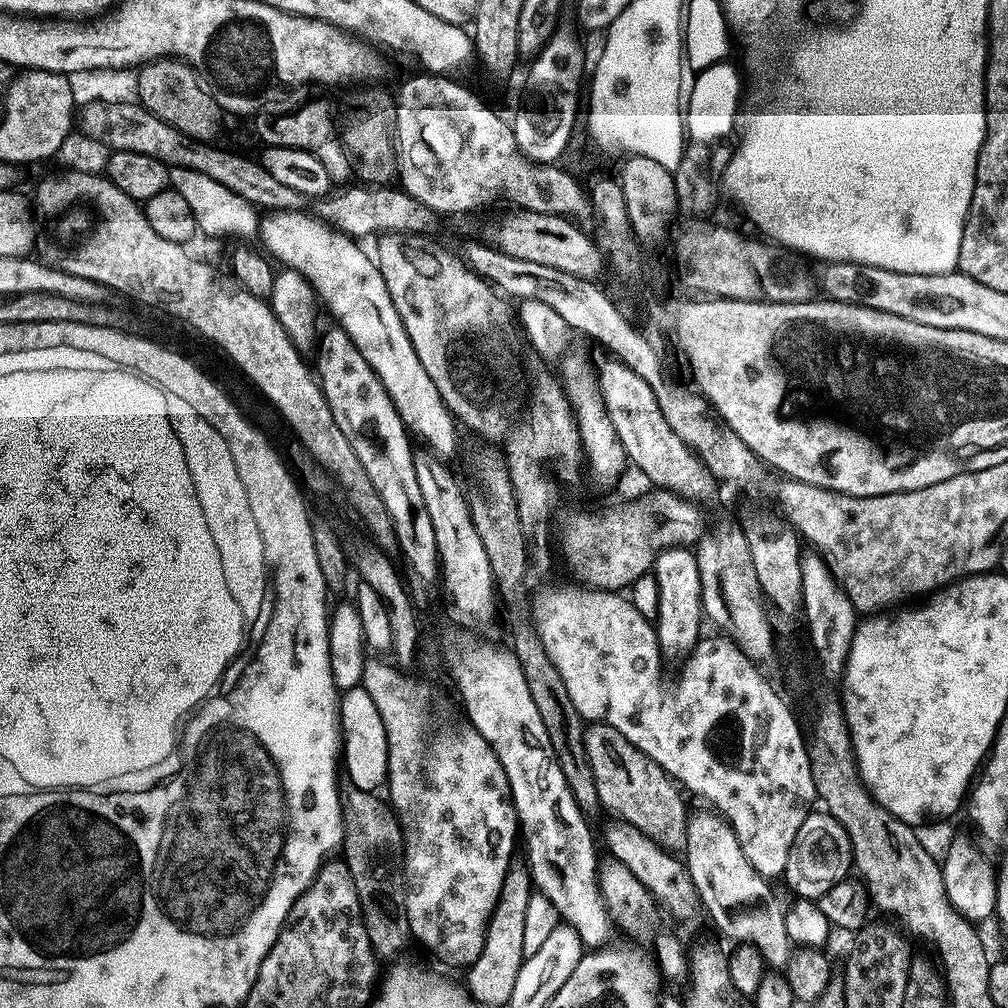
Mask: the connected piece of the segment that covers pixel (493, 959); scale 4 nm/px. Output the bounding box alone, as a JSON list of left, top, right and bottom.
[473,867,534,1006]

